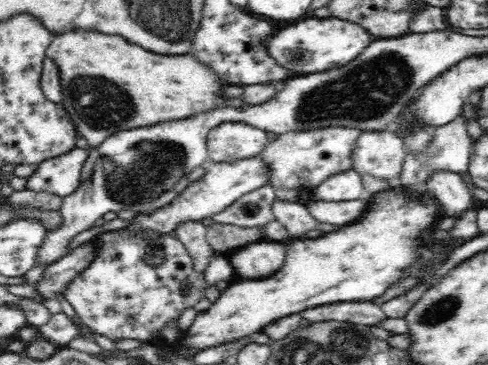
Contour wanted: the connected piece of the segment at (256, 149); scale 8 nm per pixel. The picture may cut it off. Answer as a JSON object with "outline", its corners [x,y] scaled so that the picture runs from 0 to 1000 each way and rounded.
{"outline":[[[453,334],[424,367],[428,444],[480,444],[529,430],[549,395],[545,359],[506,334]]]}

